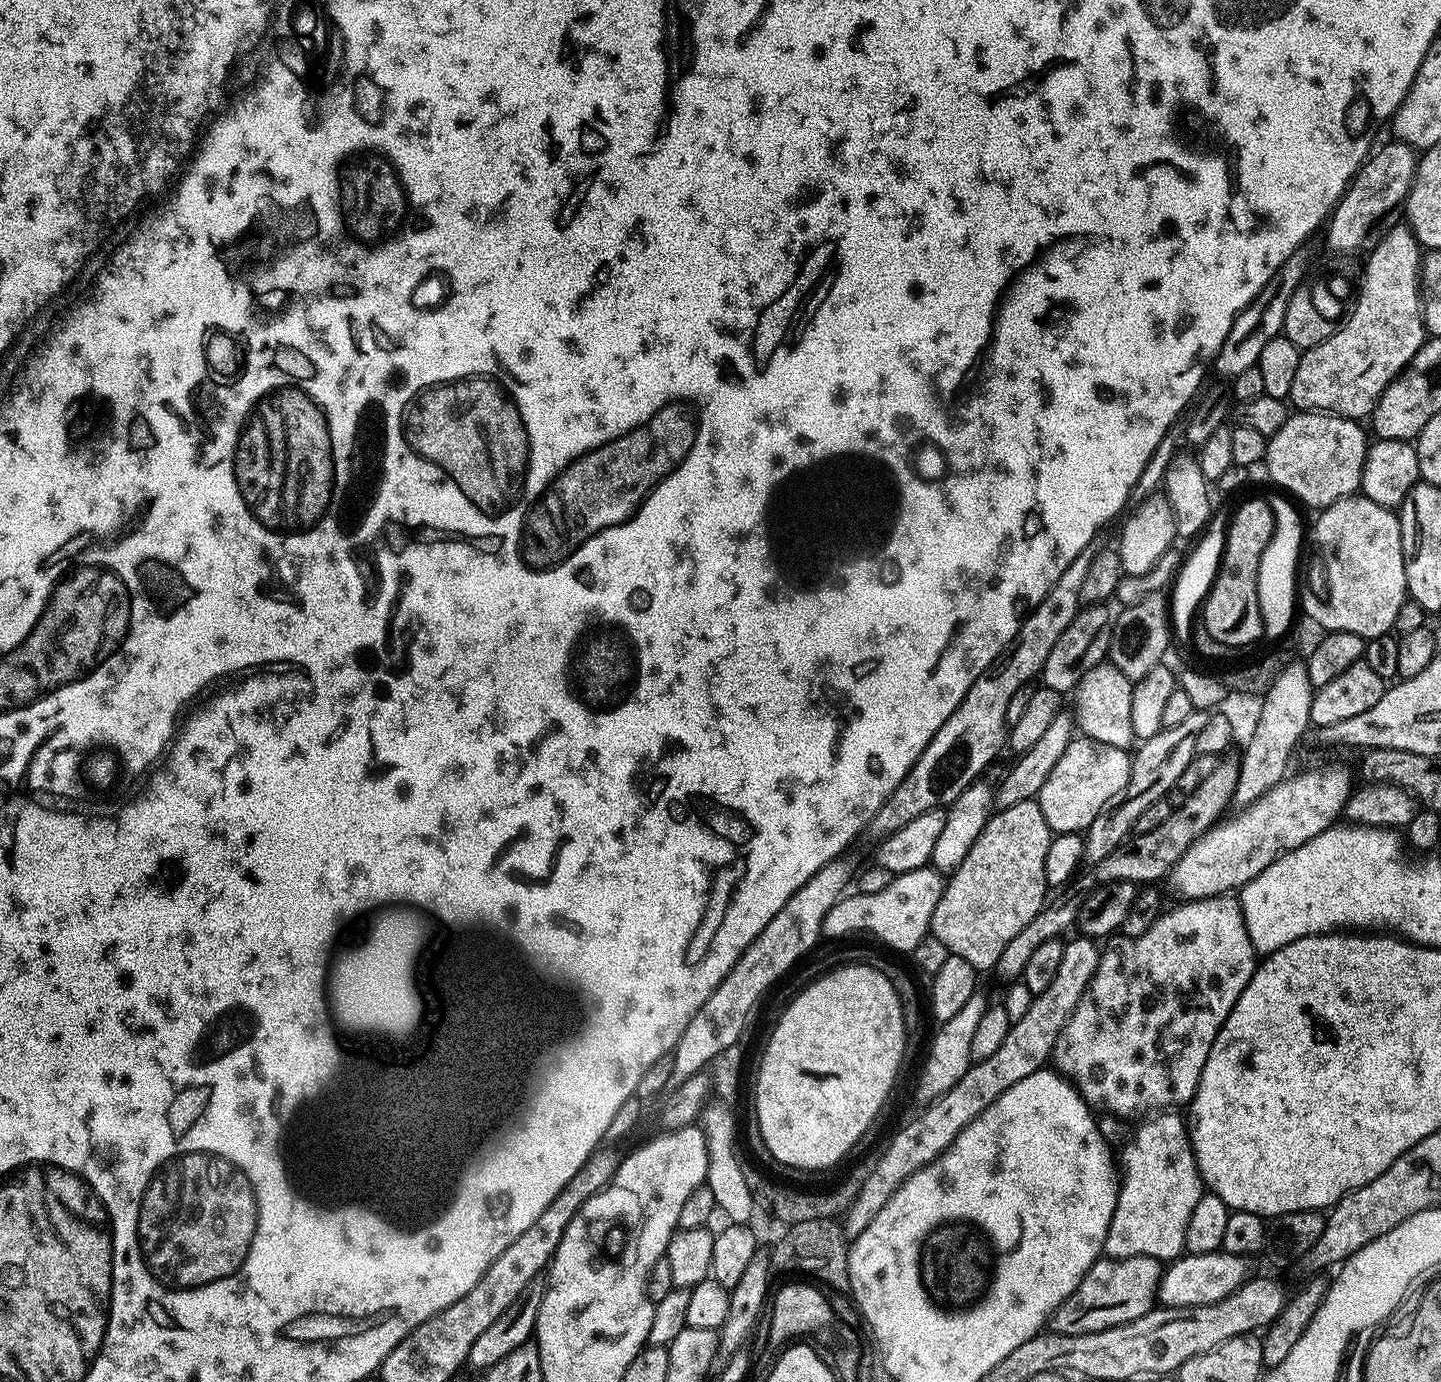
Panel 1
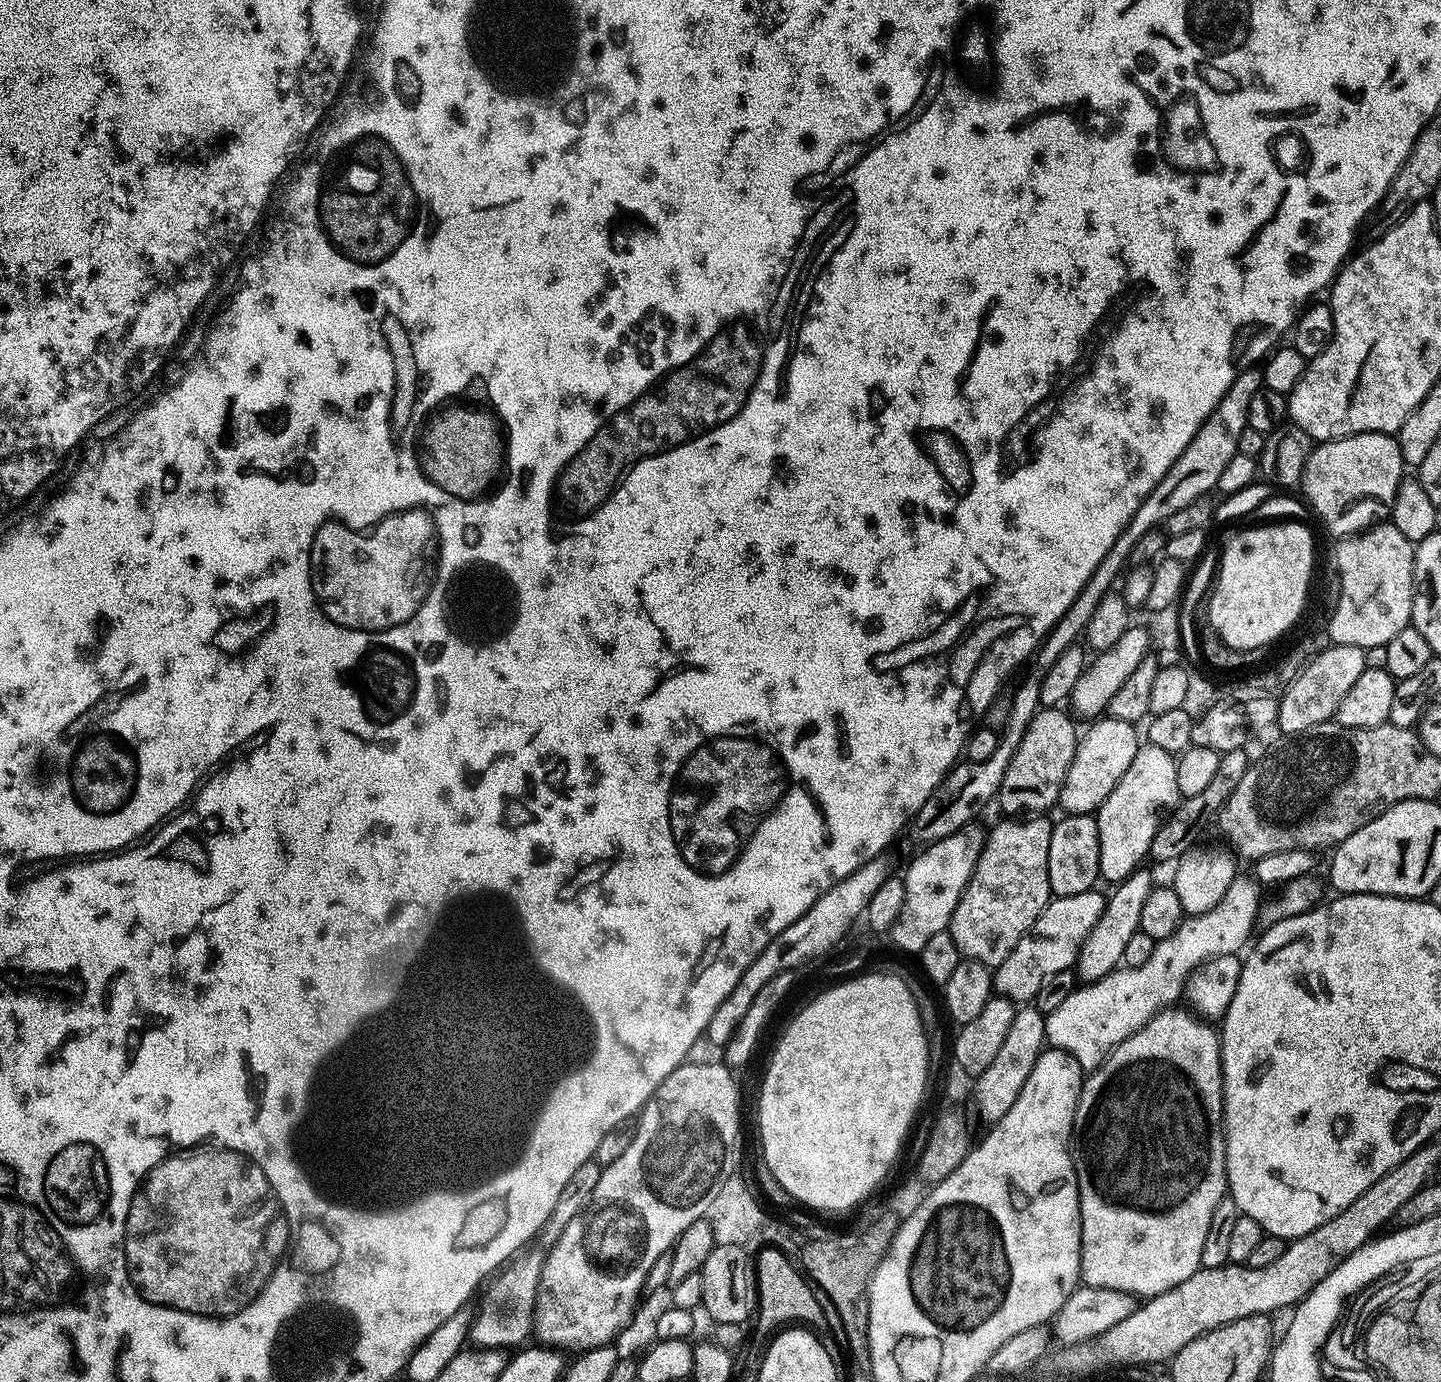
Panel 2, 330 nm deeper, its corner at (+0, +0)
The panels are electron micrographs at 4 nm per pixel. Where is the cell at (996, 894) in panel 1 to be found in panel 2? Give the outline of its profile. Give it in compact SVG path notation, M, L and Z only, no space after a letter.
M1044 814L1031 818L1004 818L1001 824L987 829L978 862L970 874L964 892L958 898L958 906L952 915L950 931L961 957L977 960L989 966L1003 962L1023 936L1027 936L1032 924L1048 905L1048 851L1053 821Z

